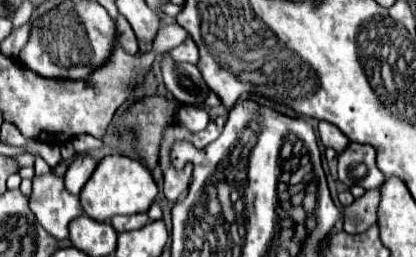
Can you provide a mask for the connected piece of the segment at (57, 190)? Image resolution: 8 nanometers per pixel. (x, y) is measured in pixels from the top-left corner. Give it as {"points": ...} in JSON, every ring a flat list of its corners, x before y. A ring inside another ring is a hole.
{"points":[[52,171,48,175,34,179,34,189,32,189,32,195,30,195,30,211,36,215,38,223,42,223,42,227,58,241,68,239,68,223,84,213,80,199,76,195,68,193,64,189,62,177,56,177]]}

